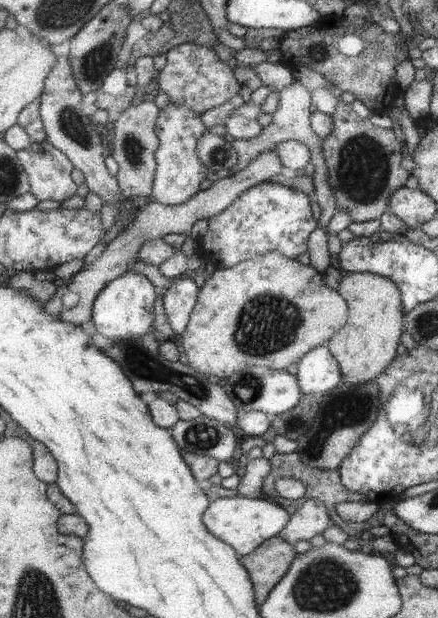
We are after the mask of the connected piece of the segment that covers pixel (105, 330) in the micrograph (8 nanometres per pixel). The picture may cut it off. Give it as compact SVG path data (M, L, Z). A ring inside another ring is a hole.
M133 269L105 286L94 304L92 324L112 344L121 340L134 340L153 332L154 302L158 298L156 286L146 275Z

